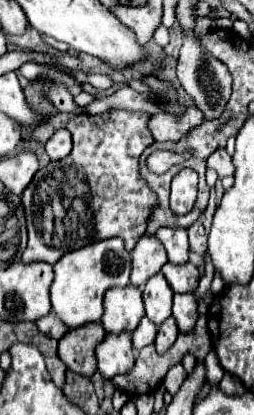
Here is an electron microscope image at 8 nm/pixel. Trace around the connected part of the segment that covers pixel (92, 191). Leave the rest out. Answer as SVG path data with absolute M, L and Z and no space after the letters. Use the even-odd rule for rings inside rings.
M110 111L102 115L76 115L66 125L74 141L72 153L38 169L22 193L28 223L24 263L56 263L62 255L108 237L122 237L128 251L138 243L146 229L146 217L158 205L157 197L153 197L139 174L140 153L154 142L147 123L146 113ZM78 175L84 179L86 193L80 191ZM48 215L54 219L54 229L48 229Z

